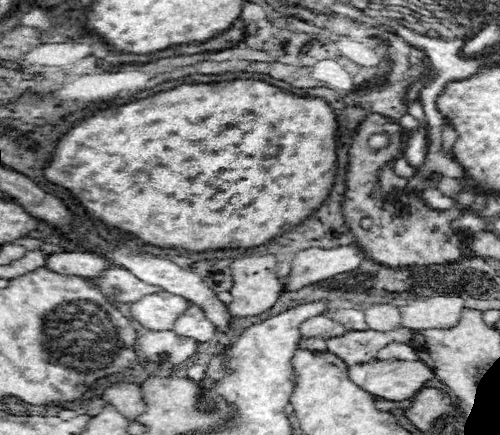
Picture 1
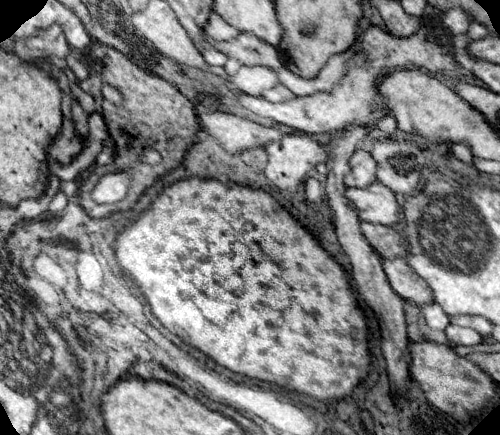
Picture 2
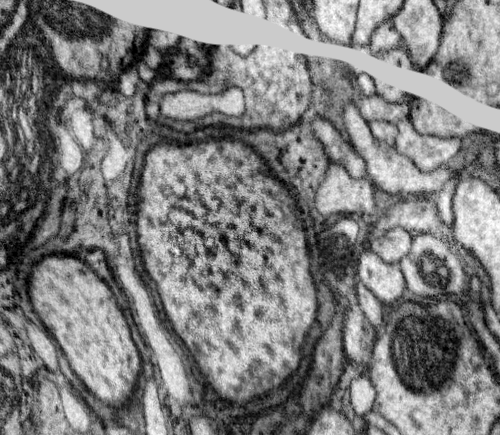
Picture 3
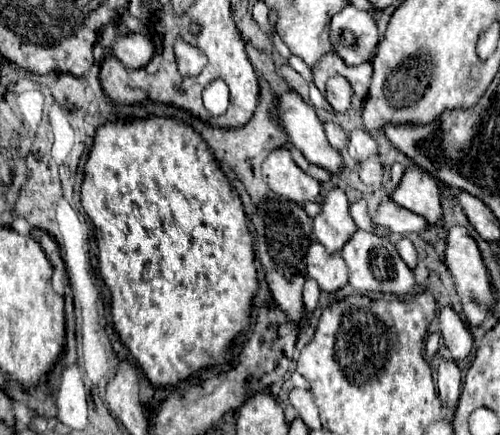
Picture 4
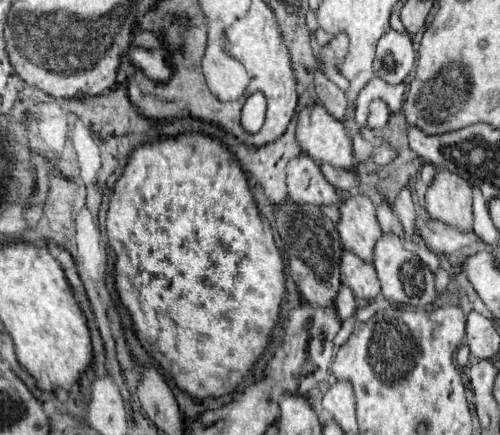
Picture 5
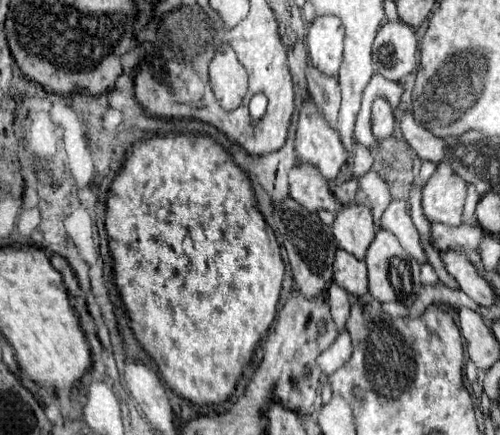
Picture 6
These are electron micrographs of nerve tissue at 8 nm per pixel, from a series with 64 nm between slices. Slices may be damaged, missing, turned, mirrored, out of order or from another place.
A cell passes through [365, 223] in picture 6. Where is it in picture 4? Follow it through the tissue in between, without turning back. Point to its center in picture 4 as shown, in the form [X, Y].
[334, 228]

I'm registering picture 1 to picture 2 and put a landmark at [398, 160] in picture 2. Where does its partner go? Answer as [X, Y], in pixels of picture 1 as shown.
[170, 354]

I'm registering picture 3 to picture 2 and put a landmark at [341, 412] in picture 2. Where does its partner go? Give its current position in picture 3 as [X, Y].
[223, 416]

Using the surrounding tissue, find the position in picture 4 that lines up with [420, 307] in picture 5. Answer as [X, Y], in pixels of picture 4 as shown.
[390, 295]

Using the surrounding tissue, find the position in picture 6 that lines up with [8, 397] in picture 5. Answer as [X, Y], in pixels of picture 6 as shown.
[12, 406]

